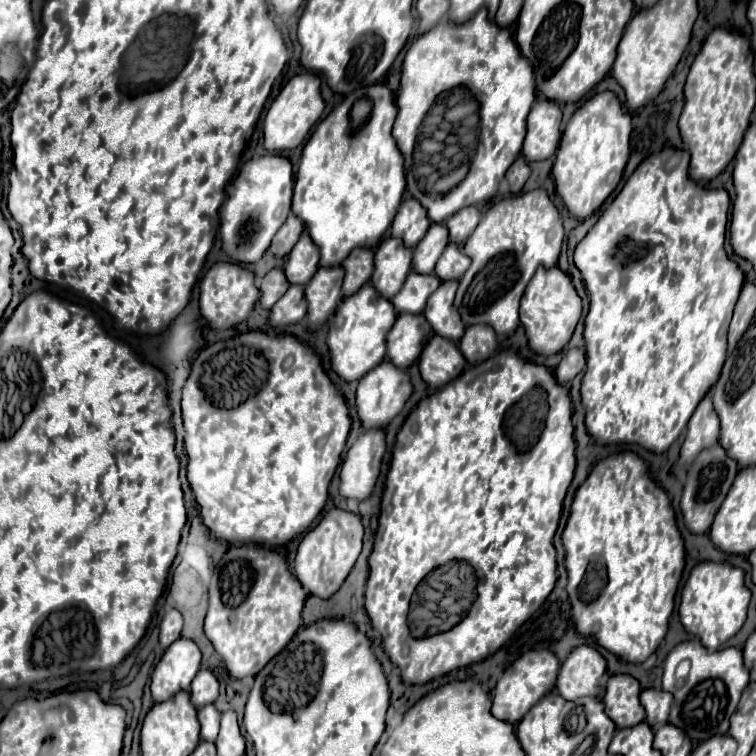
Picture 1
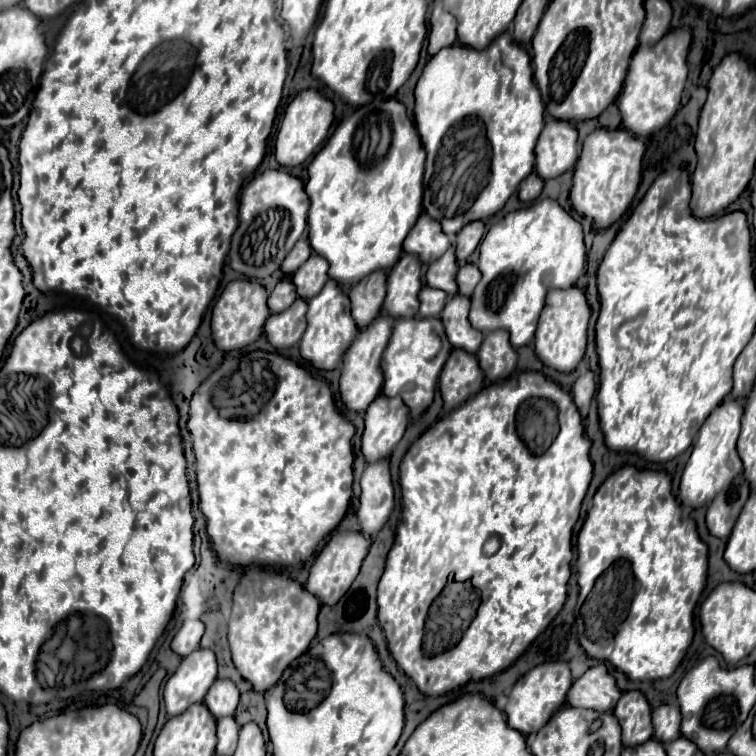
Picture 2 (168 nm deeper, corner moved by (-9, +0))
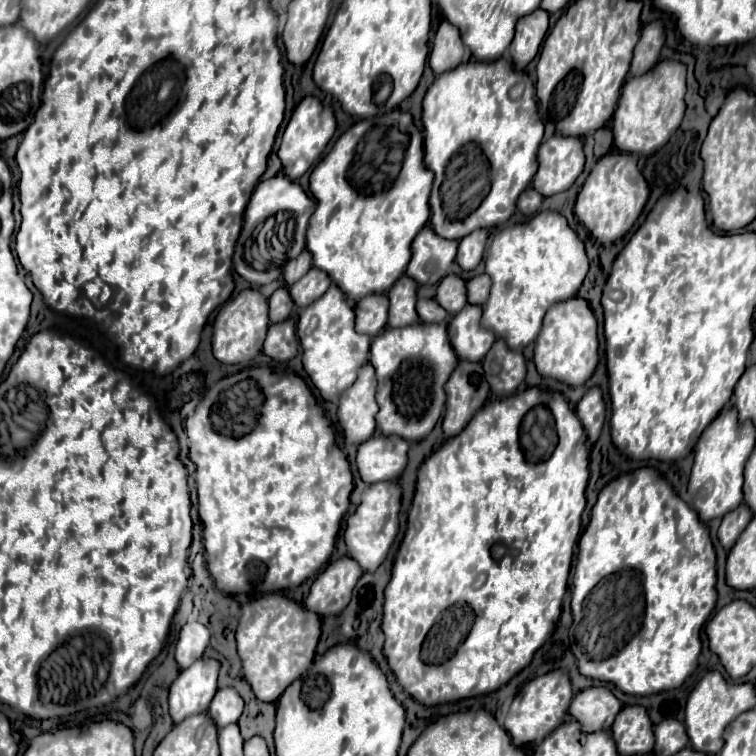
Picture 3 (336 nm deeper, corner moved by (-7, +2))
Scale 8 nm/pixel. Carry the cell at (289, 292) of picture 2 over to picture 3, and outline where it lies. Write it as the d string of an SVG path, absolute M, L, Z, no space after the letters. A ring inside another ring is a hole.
M287 288L275 290L273 296L269 298L269 320L271 320L271 324L283 322L283 318L291 318L293 306L295 304L293 304Z

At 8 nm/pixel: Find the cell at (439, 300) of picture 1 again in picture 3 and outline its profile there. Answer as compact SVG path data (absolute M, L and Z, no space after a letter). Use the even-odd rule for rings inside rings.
M469 304L449 322L449 338L461 360L481 362L497 340L497 334L493 330L481 326L481 316L483 308Z

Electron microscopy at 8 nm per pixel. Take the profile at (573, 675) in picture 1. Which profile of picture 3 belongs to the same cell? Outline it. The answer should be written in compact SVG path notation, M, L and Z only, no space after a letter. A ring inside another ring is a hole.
M593 686L573 698L569 714L581 724L585 734L593 734L609 730L619 710L621 702L605 686Z

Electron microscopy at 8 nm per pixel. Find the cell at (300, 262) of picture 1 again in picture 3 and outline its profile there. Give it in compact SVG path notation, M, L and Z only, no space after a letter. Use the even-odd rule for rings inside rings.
M311 268L297 284L293 284L289 288L289 294L299 308L305 308L311 302L319 300L327 292L329 284L331 284L331 278L327 272L323 272L319 268Z

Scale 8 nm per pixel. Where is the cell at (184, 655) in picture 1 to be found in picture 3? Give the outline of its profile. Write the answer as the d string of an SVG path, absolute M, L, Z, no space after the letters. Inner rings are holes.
M201 658L183 670L169 690L169 712L175 724L191 714L205 714L217 692L219 662Z

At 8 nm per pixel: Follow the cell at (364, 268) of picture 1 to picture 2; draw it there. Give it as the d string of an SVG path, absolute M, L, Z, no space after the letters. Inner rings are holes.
M373 272L373 276L365 276L361 284L353 284L349 290L351 312L359 328L367 326L381 312L385 298L385 278L385 272Z

